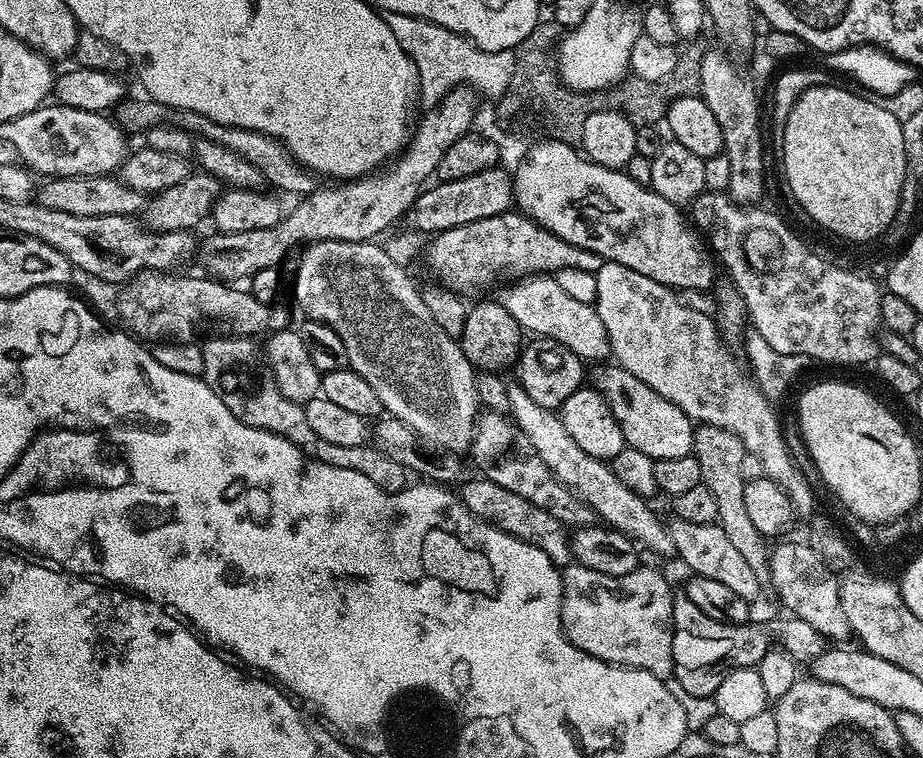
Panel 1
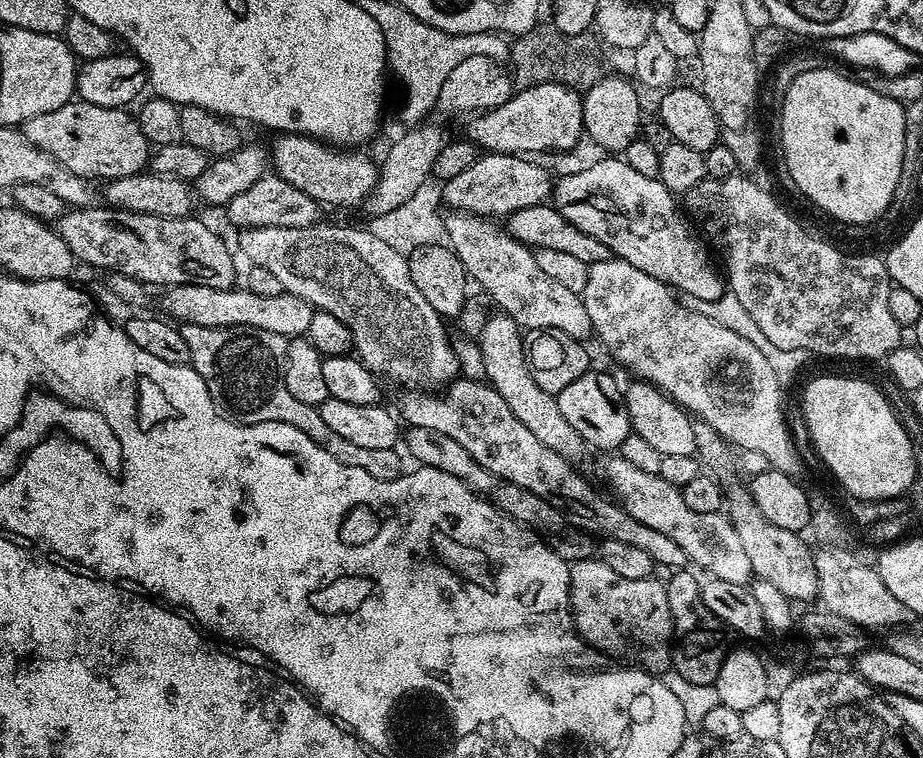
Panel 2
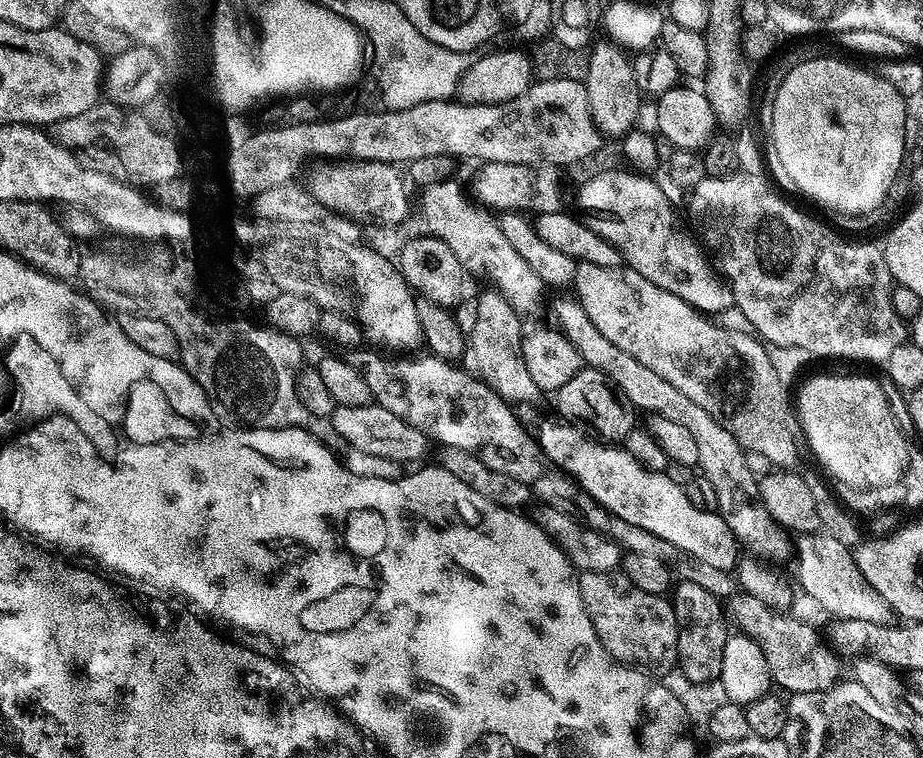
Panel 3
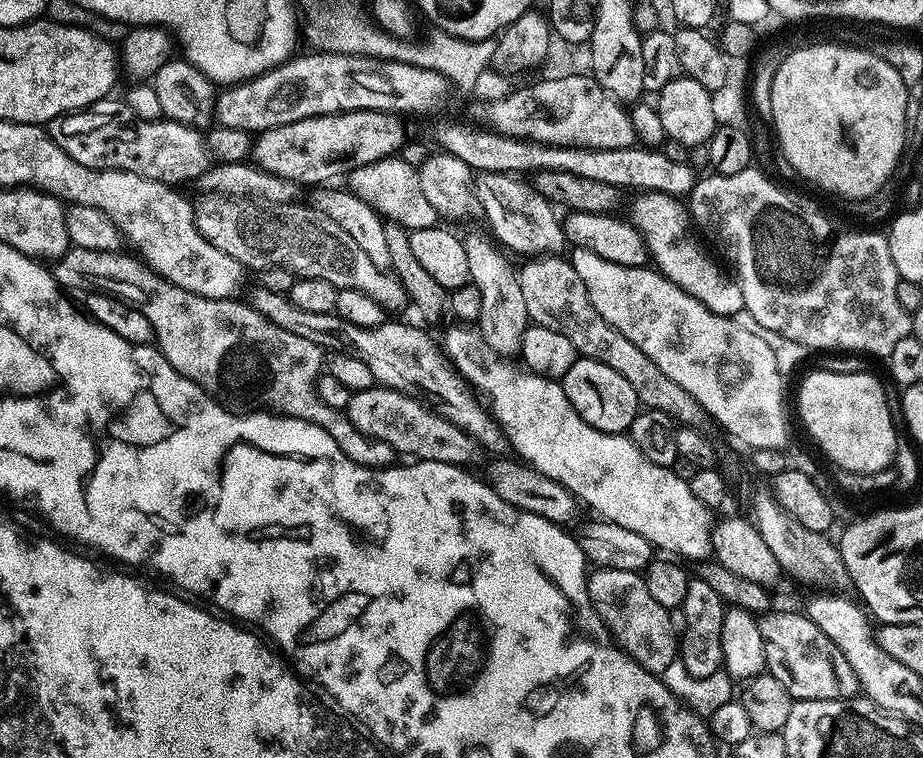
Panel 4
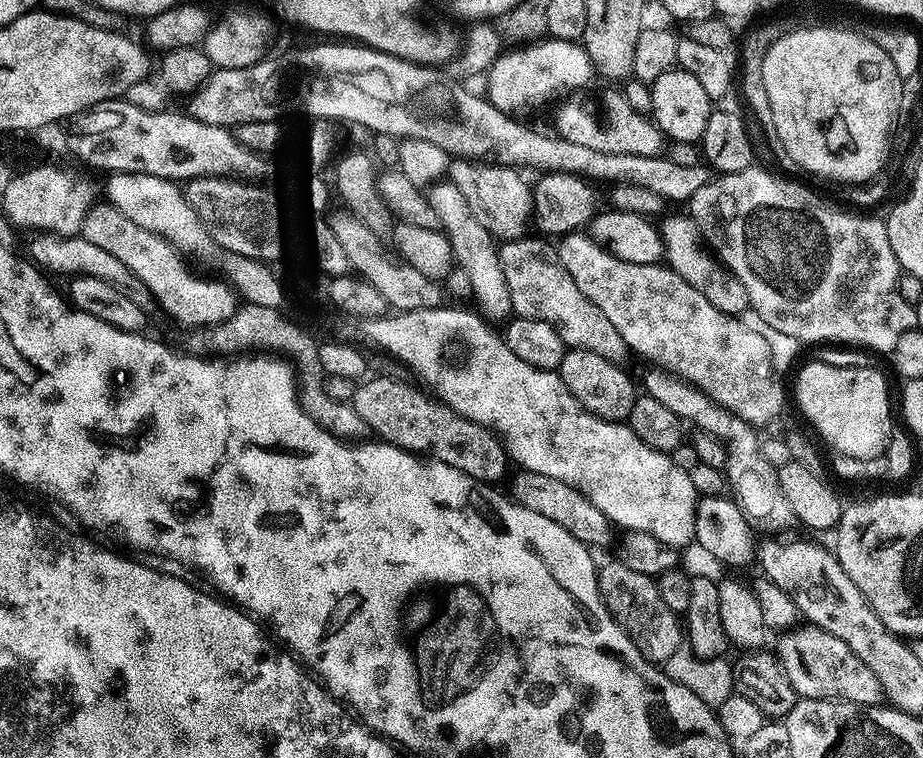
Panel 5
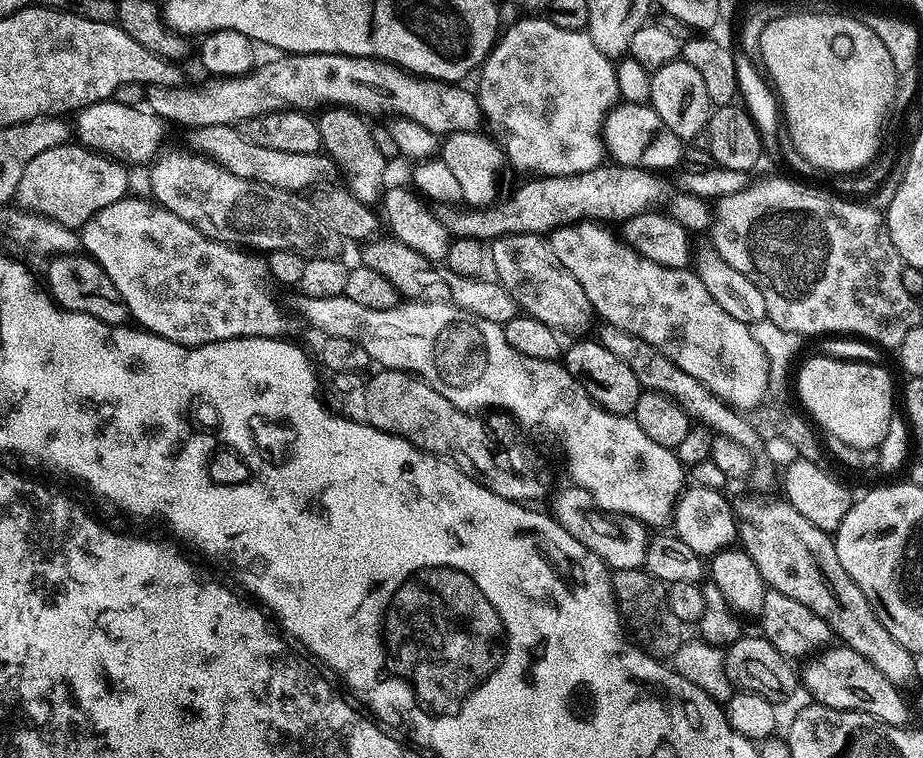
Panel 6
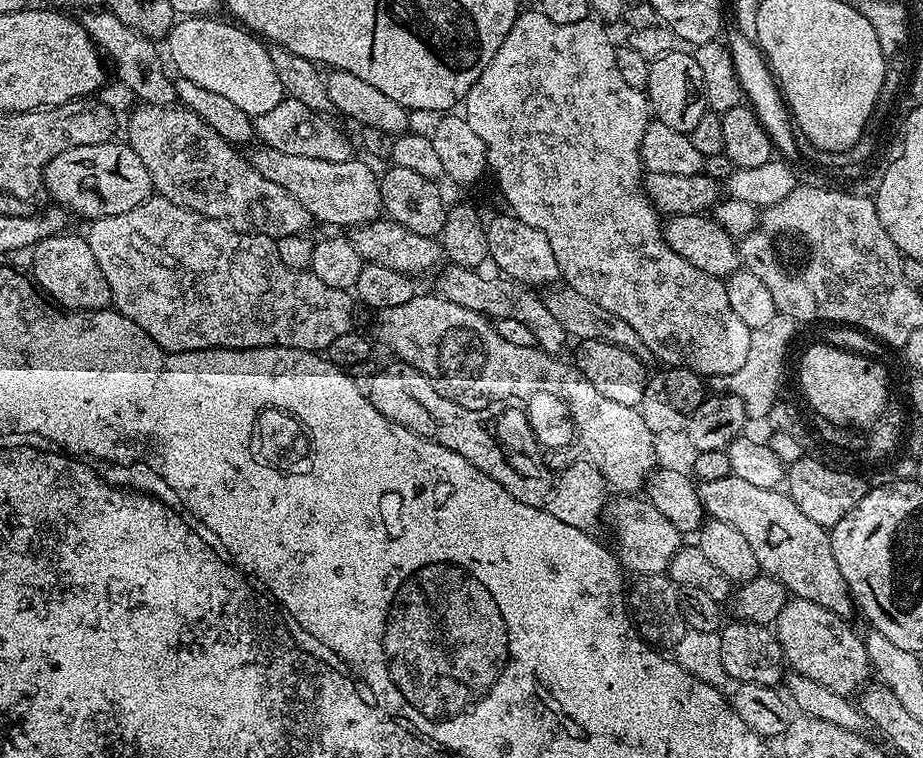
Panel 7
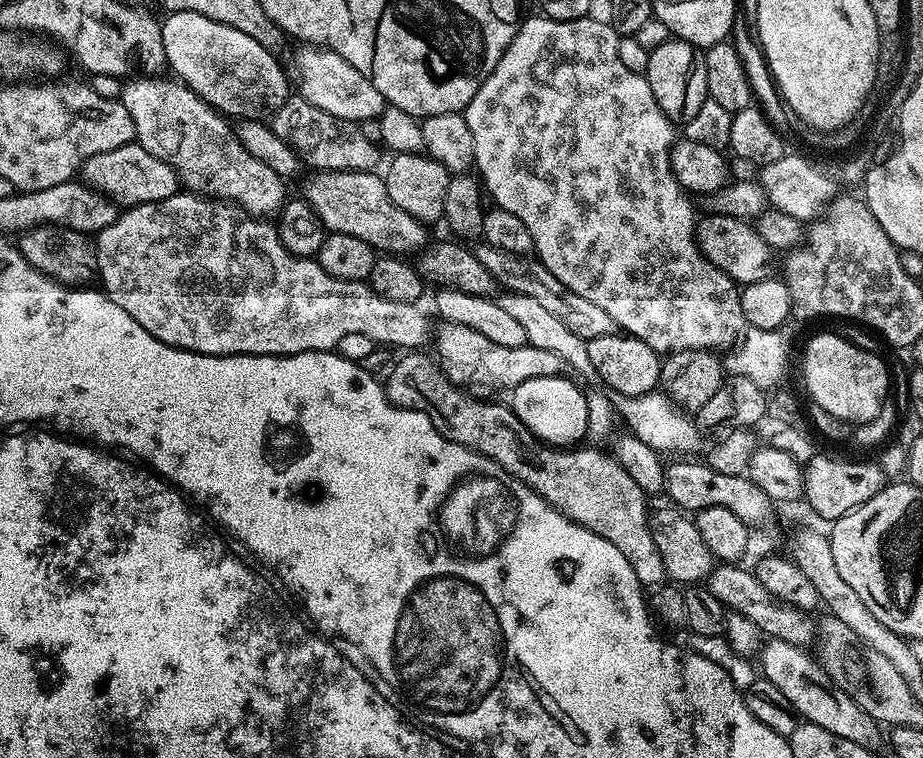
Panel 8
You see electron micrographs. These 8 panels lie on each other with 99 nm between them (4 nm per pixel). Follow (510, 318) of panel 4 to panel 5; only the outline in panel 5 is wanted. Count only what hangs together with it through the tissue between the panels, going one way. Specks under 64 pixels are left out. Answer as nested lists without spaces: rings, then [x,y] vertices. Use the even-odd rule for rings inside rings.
[[[441,178],[427,185],[426,195],[434,214],[438,214],[442,220],[442,231],[450,242],[455,263],[468,270],[468,284],[480,303],[479,311],[507,317],[512,312],[510,290],[506,286],[506,274],[502,274],[498,244],[492,233],[486,230],[486,226],[482,226],[482,222],[478,222],[470,210],[470,202],[466,202],[462,190],[458,190],[458,186],[454,186],[451,180]]]

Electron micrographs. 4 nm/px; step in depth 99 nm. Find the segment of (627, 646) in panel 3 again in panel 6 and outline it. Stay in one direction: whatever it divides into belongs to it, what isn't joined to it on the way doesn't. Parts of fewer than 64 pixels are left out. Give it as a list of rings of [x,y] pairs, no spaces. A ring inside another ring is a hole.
[[[644,568],[615,569],[612,572],[612,589],[616,595],[616,609],[631,639],[650,656],[664,662],[684,645],[686,626],[670,610],[668,589],[661,580],[654,578]]]

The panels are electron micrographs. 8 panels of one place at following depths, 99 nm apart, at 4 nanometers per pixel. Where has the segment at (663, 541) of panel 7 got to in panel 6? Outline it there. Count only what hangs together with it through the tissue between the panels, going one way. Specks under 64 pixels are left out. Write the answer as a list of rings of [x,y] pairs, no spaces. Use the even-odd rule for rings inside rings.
[[[567,487],[560,494],[557,493],[556,512],[554,511],[554,519],[560,523],[562,530],[578,538],[578,542],[582,542],[586,550],[598,554],[598,558],[602,558],[609,569],[644,568],[650,541],[649,525],[621,512],[605,512],[603,508],[597,508],[592,503],[592,495],[586,489]]]

